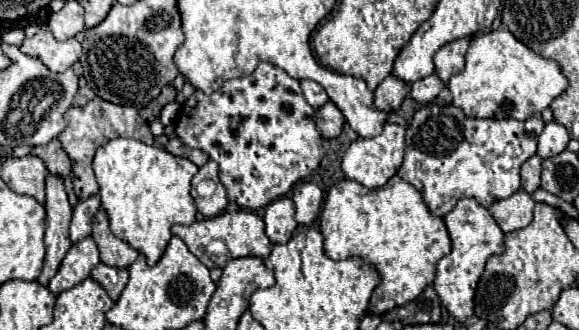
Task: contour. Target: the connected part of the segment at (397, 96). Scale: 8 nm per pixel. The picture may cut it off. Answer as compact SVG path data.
M387 76L379 86L377 90L373 92L375 94L375 108L381 110L381 112L395 112L399 110L401 102L405 100L405 84L401 80L397 80L395 76Z

